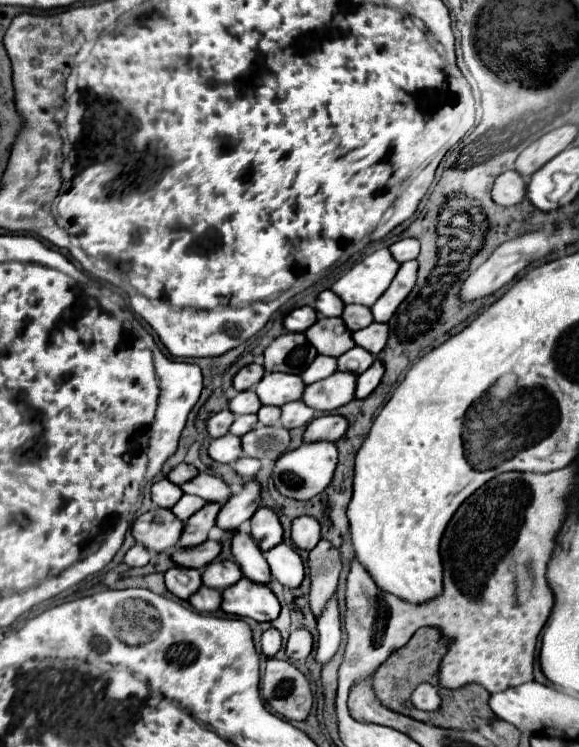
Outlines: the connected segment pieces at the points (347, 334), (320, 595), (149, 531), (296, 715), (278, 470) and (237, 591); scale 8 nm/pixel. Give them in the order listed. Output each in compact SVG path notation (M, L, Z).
M320 318L314 326L308 328L306 338L318 350L318 354L334 358L356 346L352 340L352 332L340 318Z
M320 540L316 548L310 552L308 560L312 590L310 590L310 608L316 616L320 616L326 600L336 592L338 576L340 576L340 552L328 540Z
M166 508L150 510L136 518L132 526L132 534L136 542L142 542L148 550L164 552L174 548L182 536L182 522Z
M270 658L262 678L262 696L286 720L306 720L312 710L312 692L306 676L290 662Z
M304 442L296 450L290 450L276 460L272 480L282 496L306 502L326 490L326 486L332 482L336 464L338 464L338 450L334 442Z
M242 578L232 588L222 590L222 610L256 622L272 622L280 614L280 602L268 586Z

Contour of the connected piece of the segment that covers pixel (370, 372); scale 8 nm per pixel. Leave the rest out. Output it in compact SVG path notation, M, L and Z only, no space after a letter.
M376 358L374 364L372 364L366 372L362 372L362 374L358 376L356 398L366 398L370 392L374 392L374 388L380 384L382 376L384 376L384 364Z

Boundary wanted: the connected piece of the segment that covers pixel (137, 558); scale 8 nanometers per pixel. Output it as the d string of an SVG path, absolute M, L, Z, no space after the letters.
M136 544L134 548L130 548L124 556L124 562L128 566L146 566L150 562L150 552L142 546L142 544Z

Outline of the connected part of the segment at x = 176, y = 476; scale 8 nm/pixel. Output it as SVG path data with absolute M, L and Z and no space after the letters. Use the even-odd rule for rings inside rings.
M180 464L176 466L170 474L168 474L168 480L182 486L186 484L186 480L192 480L194 476L198 476L198 468L196 466L190 466L190 464Z

